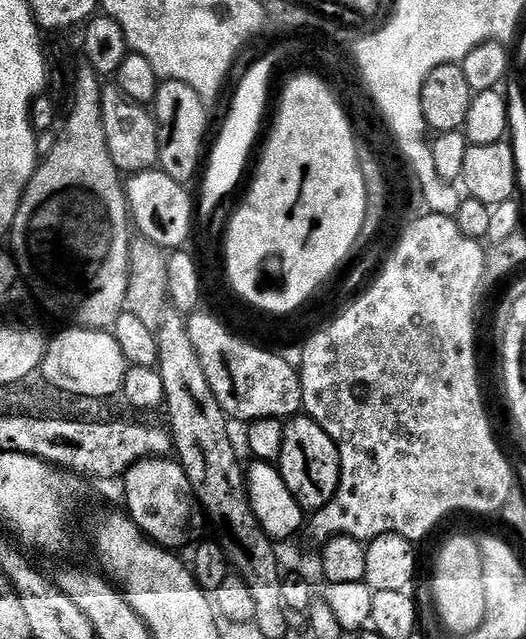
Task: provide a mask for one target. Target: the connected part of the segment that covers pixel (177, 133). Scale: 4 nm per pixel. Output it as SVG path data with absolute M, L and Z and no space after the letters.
M163 80L157 86L154 107L154 118L158 127L157 164L168 177L189 186L196 173L199 174L202 163L202 145L208 129L207 104L187 84L177 80Z

